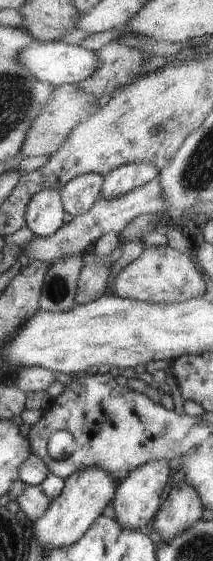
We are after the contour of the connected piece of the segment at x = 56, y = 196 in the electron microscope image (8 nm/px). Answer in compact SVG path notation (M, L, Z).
M55 188L45 189L32 198L26 214L26 226L36 236L53 236L65 224L65 211L62 191Z

